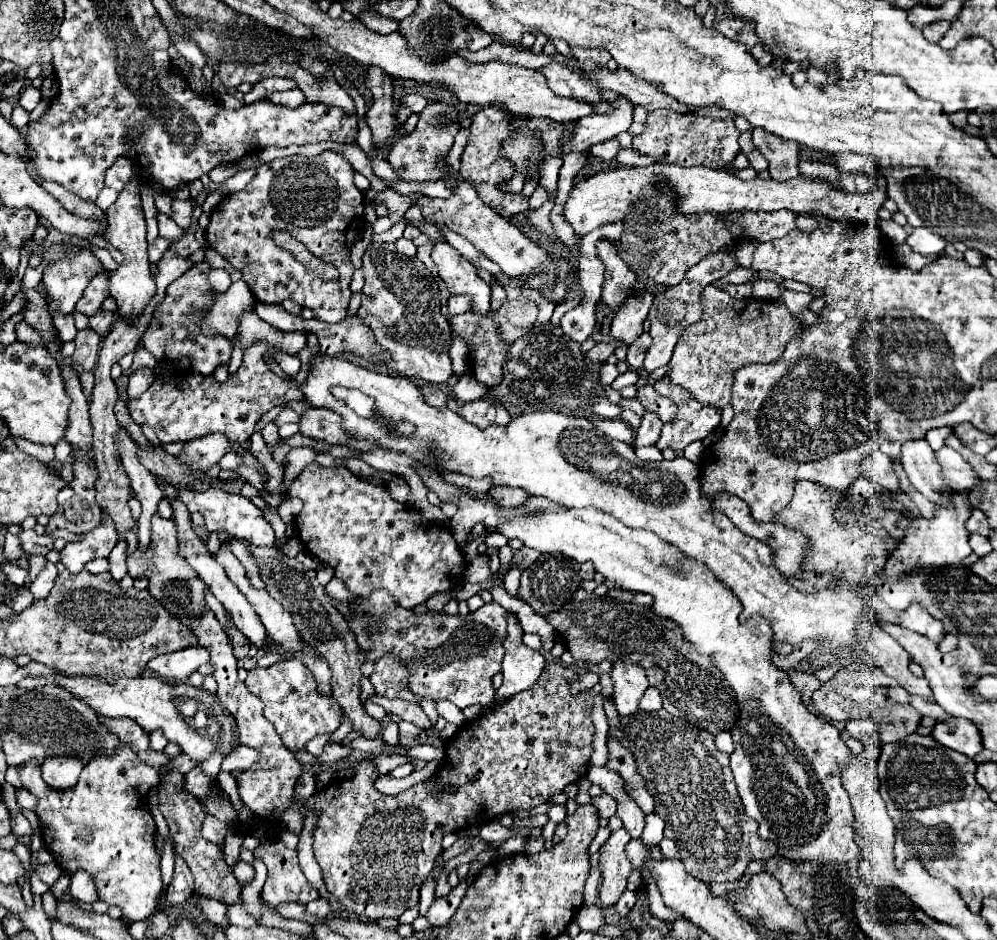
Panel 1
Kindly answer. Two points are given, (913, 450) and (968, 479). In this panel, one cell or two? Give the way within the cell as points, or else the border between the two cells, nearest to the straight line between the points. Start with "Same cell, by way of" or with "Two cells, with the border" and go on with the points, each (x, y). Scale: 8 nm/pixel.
Two cells, with the border (934, 452), (934, 456), (936, 457), (938, 464), (941, 466), (941, 469), (944, 472), (944, 482), (946, 482), (950, 487), (950, 491)

